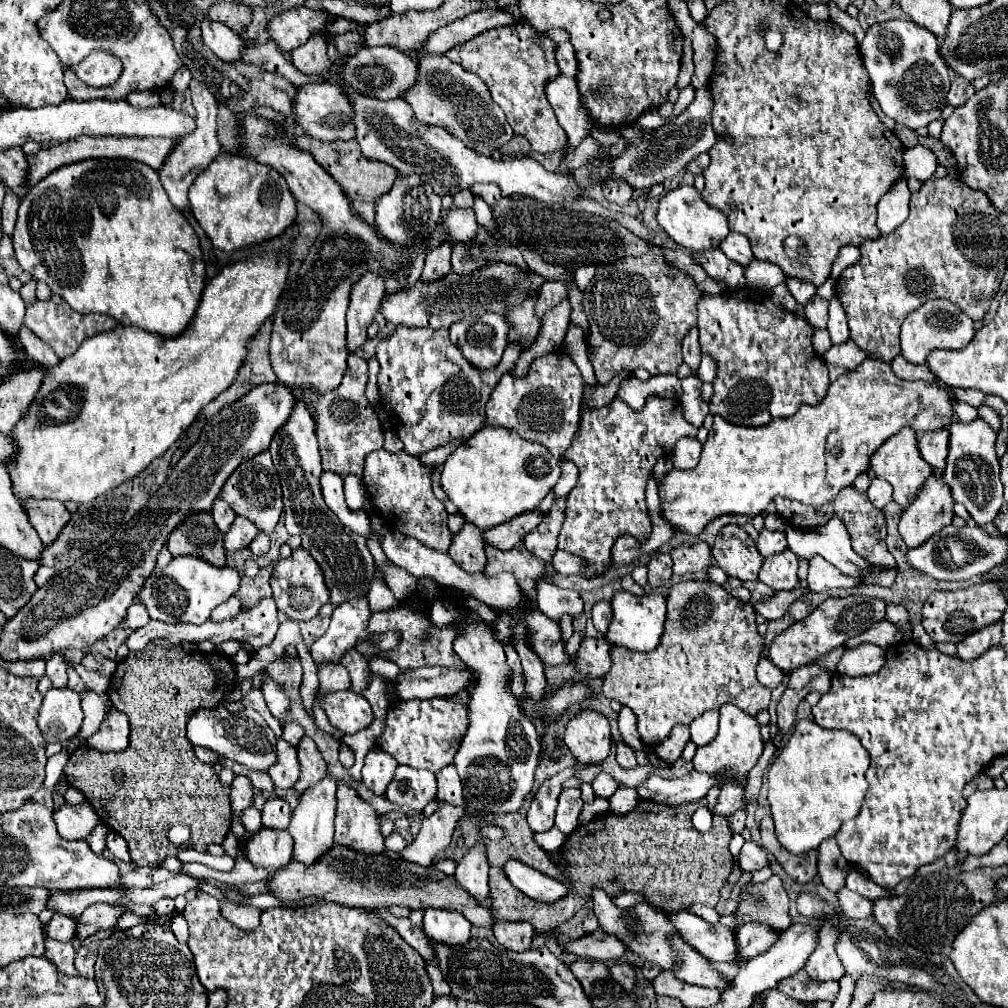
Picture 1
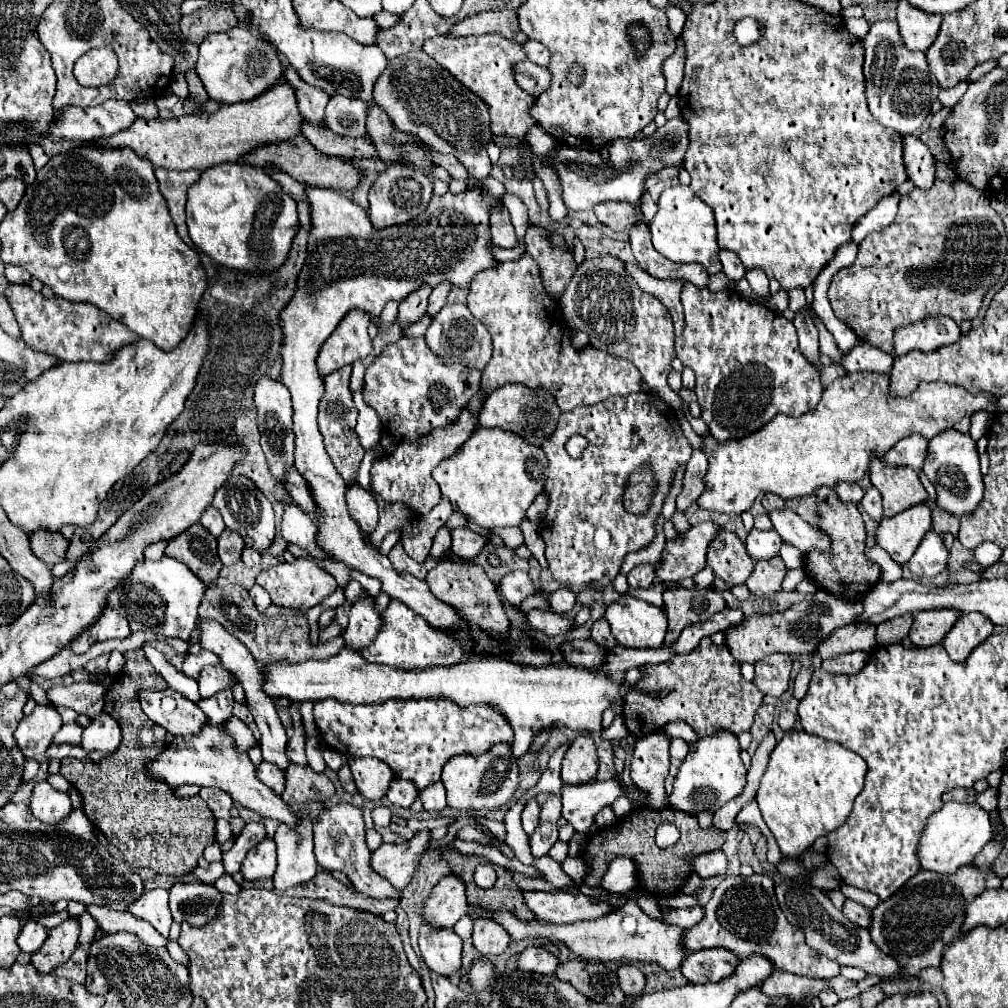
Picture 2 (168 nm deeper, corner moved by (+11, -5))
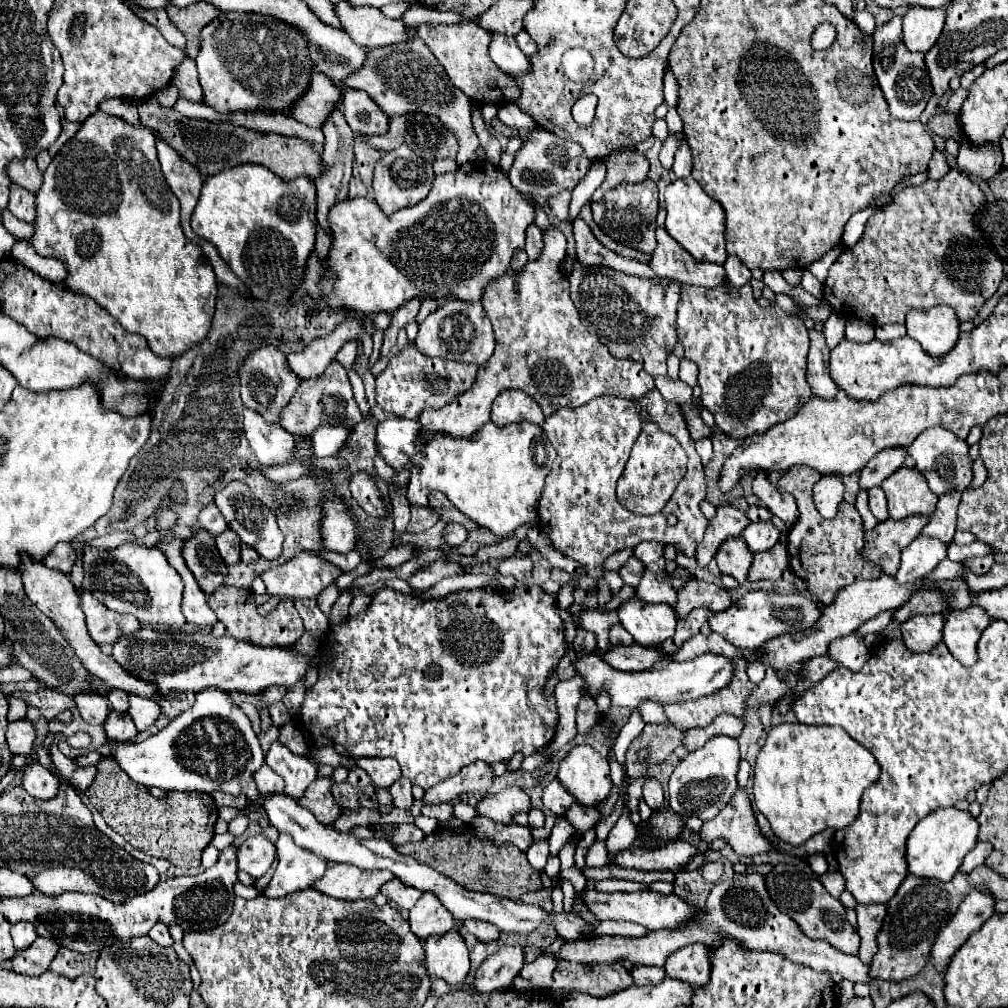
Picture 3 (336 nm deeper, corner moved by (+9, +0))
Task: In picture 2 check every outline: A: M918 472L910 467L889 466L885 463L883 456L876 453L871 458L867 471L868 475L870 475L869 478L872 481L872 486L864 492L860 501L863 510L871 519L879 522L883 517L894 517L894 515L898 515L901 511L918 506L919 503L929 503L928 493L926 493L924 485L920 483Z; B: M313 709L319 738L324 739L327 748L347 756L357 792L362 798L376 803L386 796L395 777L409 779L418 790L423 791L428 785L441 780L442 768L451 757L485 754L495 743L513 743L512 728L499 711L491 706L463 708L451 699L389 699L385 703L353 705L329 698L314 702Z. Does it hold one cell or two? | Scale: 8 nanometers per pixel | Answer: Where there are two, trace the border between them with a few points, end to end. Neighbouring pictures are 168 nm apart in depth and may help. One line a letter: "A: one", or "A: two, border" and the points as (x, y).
A: two, border (872, 486), (880, 494), (883, 516)
B: two, border (347, 756), (368, 755), (380, 758), (395, 776)

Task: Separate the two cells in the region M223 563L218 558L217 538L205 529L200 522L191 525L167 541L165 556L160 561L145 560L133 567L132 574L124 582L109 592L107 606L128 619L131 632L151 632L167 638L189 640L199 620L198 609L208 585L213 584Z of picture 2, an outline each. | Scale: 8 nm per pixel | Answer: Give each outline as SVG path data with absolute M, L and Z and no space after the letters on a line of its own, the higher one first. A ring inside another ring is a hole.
M200 522L167 541L165 556L184 563L206 586L215 582L223 567L218 558L217 538Z
M164 556L160 561L145 560L133 567L128 579L117 585L114 591L109 592L107 606L128 619L131 632L151 632L167 638L189 640L197 627L198 609L207 589L206 584L196 577L184 563Z

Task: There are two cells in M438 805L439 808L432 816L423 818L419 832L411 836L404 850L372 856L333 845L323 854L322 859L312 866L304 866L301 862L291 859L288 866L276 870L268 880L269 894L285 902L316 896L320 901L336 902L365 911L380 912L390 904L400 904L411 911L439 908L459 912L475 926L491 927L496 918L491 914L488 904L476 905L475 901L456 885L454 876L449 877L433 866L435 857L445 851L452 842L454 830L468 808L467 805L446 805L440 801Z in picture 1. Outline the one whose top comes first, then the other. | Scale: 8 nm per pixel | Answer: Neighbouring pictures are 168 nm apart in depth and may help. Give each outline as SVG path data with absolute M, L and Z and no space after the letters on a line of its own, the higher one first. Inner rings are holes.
M440 801L438 805L439 808L432 816L423 818L419 832L411 836L404 850L389 853L392 861L428 867L433 865L438 854L447 849L452 842L454 830L468 807L446 805Z
M333 845L322 859L312 866L292 860L282 870L276 870L268 880L270 895L280 901L316 896L320 901L336 902L365 911L382 911L390 904L400 904L413 910L439 908L463 914L467 921L478 927L491 927L495 917L488 904L476 905L471 897L456 885L454 876L447 876L434 866L411 865L410 862L392 861L389 854L372 856L356 853L344 846Z

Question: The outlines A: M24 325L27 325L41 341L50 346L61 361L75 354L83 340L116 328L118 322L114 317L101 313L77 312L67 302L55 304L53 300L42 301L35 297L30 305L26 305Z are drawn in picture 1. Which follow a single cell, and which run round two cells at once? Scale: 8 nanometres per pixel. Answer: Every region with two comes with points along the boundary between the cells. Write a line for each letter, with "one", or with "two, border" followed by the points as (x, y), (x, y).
A: one

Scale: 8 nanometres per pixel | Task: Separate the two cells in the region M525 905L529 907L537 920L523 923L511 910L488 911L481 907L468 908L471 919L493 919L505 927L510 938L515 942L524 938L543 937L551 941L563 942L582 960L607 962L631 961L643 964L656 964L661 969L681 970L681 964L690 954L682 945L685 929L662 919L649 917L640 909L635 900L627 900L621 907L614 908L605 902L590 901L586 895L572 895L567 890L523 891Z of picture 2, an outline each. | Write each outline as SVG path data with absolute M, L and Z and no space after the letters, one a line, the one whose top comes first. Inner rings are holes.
M567 890L523 891L525 905L529 907L537 920L554 924L577 923L579 921L603 918L614 907L605 900L596 903L586 895L572 895Z
M627 900L621 907L614 908L612 912L603 918L579 921L577 923L554 924L549 921L531 920L523 923L518 920L511 910L488 911L481 907L468 908L467 913L471 919L493 919L500 926L505 927L510 938L515 942L524 938L543 937L551 941L563 942L582 960L607 962L607 961L631 961L643 964L656 964L661 969L681 970L681 964L690 954L682 945L682 937L685 929L673 925L662 919L649 917L640 909L635 900Z

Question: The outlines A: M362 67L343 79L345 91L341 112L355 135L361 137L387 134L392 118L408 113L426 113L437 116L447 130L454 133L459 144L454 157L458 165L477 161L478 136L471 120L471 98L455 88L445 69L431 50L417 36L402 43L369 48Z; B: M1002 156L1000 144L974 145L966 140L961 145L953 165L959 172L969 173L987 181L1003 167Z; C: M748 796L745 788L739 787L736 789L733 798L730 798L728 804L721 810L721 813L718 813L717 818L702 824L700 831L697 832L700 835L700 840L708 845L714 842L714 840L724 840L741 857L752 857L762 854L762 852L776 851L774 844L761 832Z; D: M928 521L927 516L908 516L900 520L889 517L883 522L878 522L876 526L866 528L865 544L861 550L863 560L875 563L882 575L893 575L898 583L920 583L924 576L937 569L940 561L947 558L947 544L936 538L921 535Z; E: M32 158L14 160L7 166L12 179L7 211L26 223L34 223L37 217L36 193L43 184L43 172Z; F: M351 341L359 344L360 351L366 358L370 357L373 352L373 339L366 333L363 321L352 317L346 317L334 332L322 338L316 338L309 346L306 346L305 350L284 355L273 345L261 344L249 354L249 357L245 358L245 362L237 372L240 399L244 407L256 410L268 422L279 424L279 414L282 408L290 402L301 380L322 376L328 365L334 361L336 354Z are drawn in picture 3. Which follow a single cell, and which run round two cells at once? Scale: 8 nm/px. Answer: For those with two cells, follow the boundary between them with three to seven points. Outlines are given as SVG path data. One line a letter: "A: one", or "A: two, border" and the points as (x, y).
A: two, border (345, 89), (362, 89), (391, 118)
B: one
C: one
D: two, border (920, 535), (900, 553), (899, 566), (894, 575)
E: two, border (13, 184), (17, 183), (25, 187), (34, 195)
F: two, border (286, 355), (286, 365), (300, 381)

